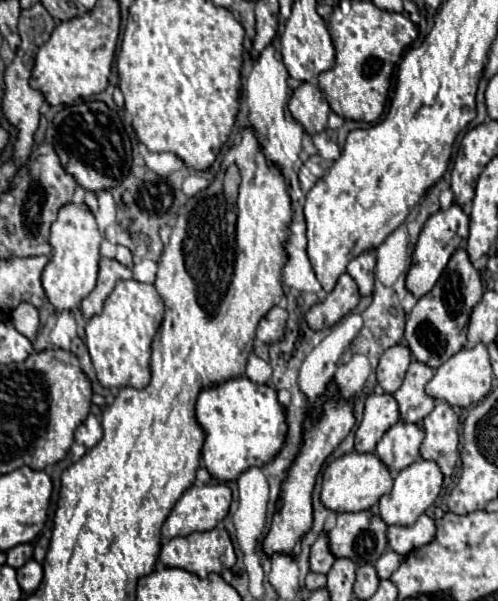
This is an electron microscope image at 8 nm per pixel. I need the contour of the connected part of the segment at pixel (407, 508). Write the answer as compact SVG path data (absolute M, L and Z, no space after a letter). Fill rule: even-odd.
M420 459L416 463L412 463L410 467L402 469L396 479L394 479L394 487L388 495L384 495L380 499L380 517L386 525L414 525L414 521L436 501L438 493L442 487L442 473L436 465L436 461L426 461Z

